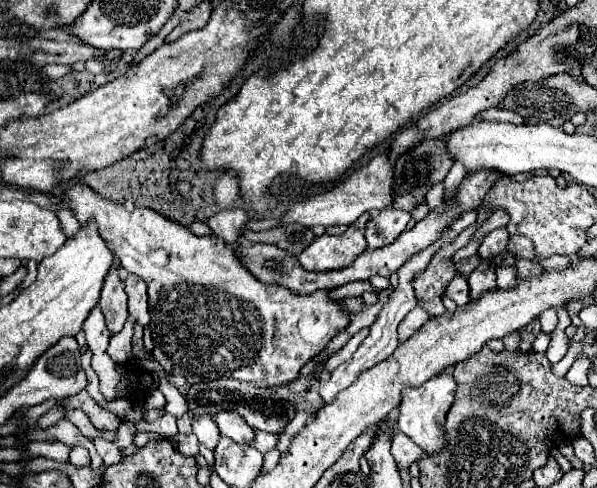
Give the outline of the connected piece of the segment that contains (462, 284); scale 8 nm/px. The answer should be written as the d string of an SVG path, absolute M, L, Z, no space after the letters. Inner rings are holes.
M455 276L447 288L445 288L445 296L449 296L457 306L465 306L469 302L469 284L463 276Z

